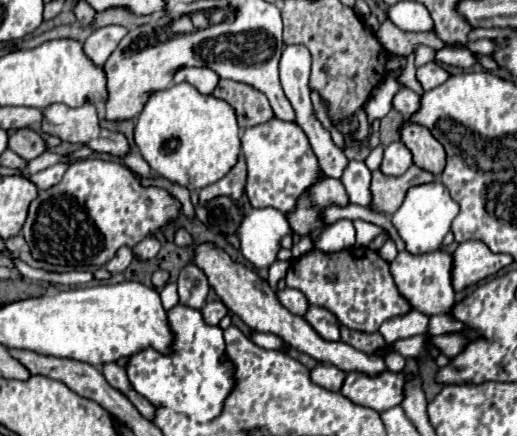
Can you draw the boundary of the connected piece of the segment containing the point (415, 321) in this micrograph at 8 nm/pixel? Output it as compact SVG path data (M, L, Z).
M410 310L404 316L386 320L380 326L380 334L384 336L386 342L394 342L400 338L410 338L416 334L424 334L428 330L428 316L418 312L418 310Z

